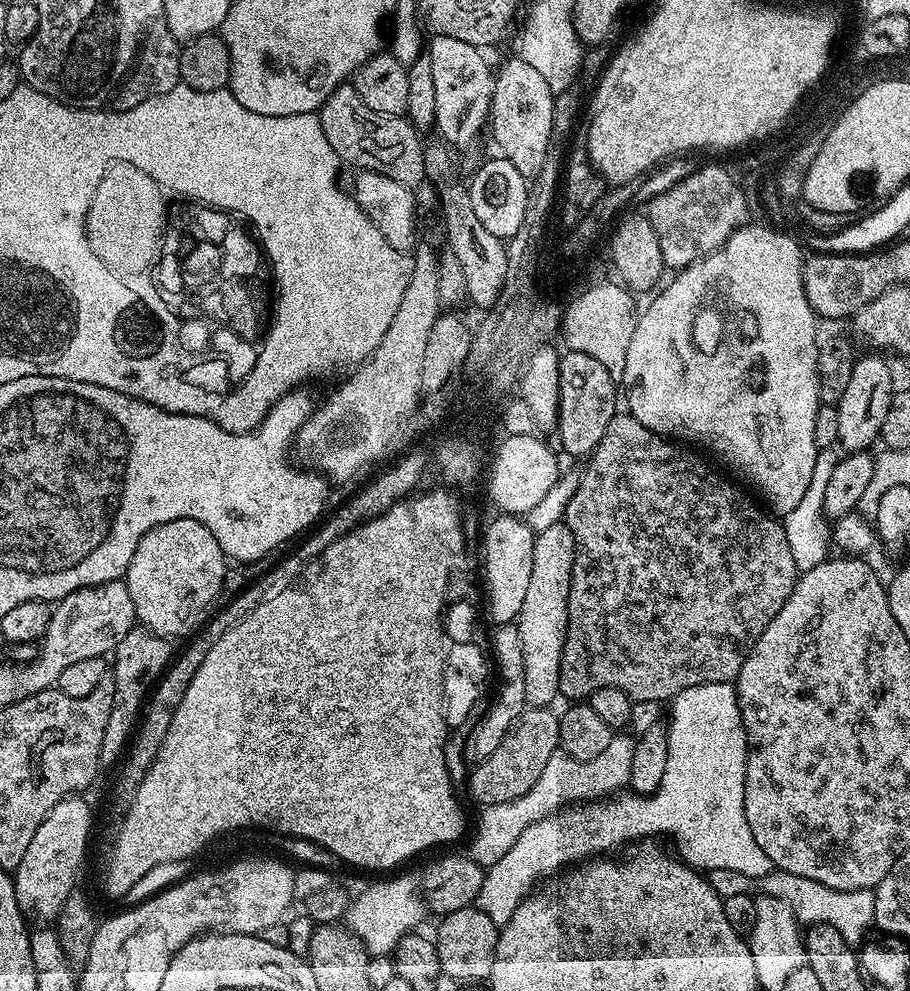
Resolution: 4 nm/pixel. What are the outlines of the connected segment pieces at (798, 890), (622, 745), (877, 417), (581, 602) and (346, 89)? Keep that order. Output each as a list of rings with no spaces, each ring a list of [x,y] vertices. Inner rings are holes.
[[[773,870],[767,876],[759,877],[759,891],[766,896],[773,896],[779,900],[784,900],[792,908],[796,919],[801,925],[811,926],[813,924],[825,924],[834,926],[842,938],[853,946],[860,946],[865,943],[869,935],[868,927],[873,927],[876,911],[874,902],[876,893],[871,888],[859,888],[853,892],[839,892],[830,886],[822,886],[822,882],[814,882],[810,878],[798,878],[798,874],[790,874]],[[865,935],[865,936],[864,936]]]
[[[613,734],[610,746],[606,746],[606,750],[598,754],[598,758],[575,760],[572,756],[563,754],[552,756],[542,769],[538,782],[534,782],[534,786],[530,786],[530,790],[522,794],[522,798],[481,807],[476,829],[472,832],[472,845],[466,848],[467,855],[472,857],[475,864],[481,864],[486,870],[494,866],[494,862],[498,862],[498,858],[502,858],[502,854],[506,854],[510,846],[514,846],[514,842],[518,842],[518,834],[522,834],[526,826],[546,818],[552,812],[560,811],[565,806],[577,802],[596,802],[619,793],[630,778],[630,765],[634,759],[636,745],[633,737],[620,735],[624,734]]]
[[[861,355],[854,366],[854,374],[850,374],[850,382],[842,393],[840,403],[836,405],[839,447],[845,453],[863,452],[880,440],[882,422],[886,422],[886,410],[890,410],[892,393],[888,360],[880,356]]]
[[[617,414],[610,426],[606,426],[602,442],[598,442],[592,455],[587,457],[585,464],[588,465],[582,468],[578,490],[574,490],[574,498],[570,498],[570,506],[566,506],[563,518],[563,523],[567,524],[574,534],[576,543],[574,570],[570,582],[568,629],[564,653],[560,659],[560,696],[568,699],[568,702],[587,701],[594,690],[606,686],[622,690],[636,702],[668,702],[690,686],[727,684],[735,681],[736,675],[742,670],[742,662],[747,658],[748,651],[754,646],[762,630],[770,626],[774,614],[782,610],[786,598],[790,598],[794,590],[798,569],[794,562],[794,554],[790,554],[790,542],[786,542],[783,523],[771,511],[761,507],[755,499],[752,501],[738,485],[731,484],[724,476],[719,476],[702,457],[695,456],[687,450],[692,451],[673,442],[669,437],[660,436],[654,430],[642,426],[638,418],[630,414]]]
[[[348,82],[336,87],[334,94],[330,94],[320,107],[318,115],[324,140],[330,142],[345,165],[353,164],[356,170],[376,171],[411,189],[415,189],[416,184],[425,183],[424,144],[411,120],[370,110]]]

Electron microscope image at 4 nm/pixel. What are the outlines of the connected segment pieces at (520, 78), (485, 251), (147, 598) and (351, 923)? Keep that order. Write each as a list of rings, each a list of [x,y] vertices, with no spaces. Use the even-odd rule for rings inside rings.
[[[518,54],[501,66],[492,82],[492,104],[488,108],[490,132],[500,147],[499,155],[509,160],[525,178],[534,178],[546,159],[547,143],[550,140],[555,95],[546,86],[542,74],[529,66]]]
[[[448,180],[440,188],[440,212],[444,215],[444,228],[448,231],[447,251],[458,258],[462,274],[466,277],[466,290],[471,303],[478,308],[491,308],[499,298],[506,277],[507,247],[505,241],[494,238],[482,221],[474,214],[467,187],[456,180]]]
[[[178,518],[174,522],[154,526],[139,542],[124,575],[139,623],[149,632],[157,632],[165,638],[191,637],[205,623],[204,611],[215,602],[224,584],[224,563],[226,557],[222,546],[218,546],[218,538],[214,538],[202,522],[194,518]]]
[[[392,874],[389,880],[376,880],[369,888],[355,893],[348,905],[347,927],[364,944],[369,956],[386,956],[395,953],[396,946],[403,936],[415,932],[426,917],[426,905],[421,889],[408,876]]]

